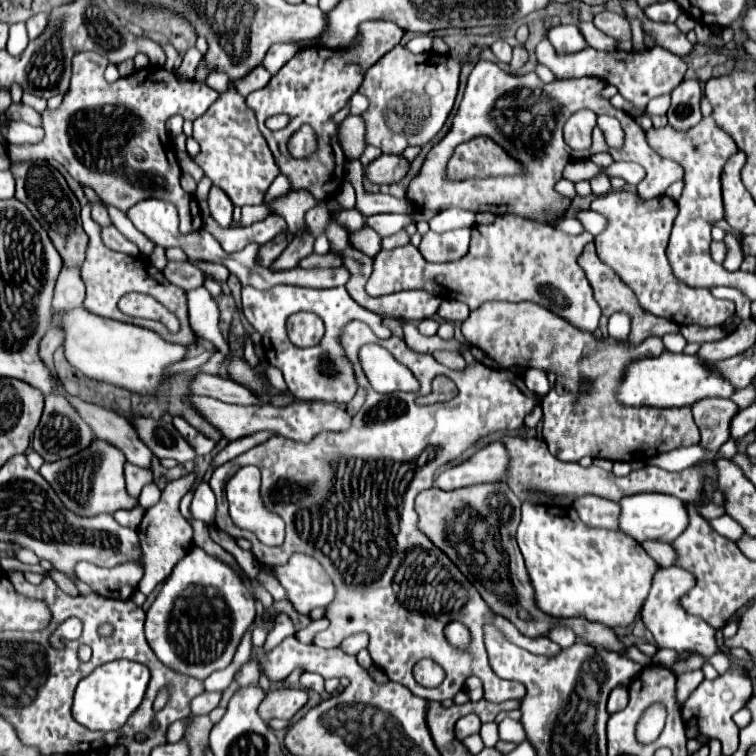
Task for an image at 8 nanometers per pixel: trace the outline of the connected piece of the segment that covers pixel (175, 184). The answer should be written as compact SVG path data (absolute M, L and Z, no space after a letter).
M80 52L76 54L76 58L72 58L72 80L70 80L68 92L64 94L62 104L56 110L46 108L40 114L42 128L46 132L44 138L38 144L22 144L22 146L6 144L10 162L18 164L26 160L56 160L70 172L70 176L78 184L90 186L102 200L114 204L124 213L147 198L168 200L178 208L182 234L200 230L202 228L200 208L196 198L184 192L180 186L182 172L176 164L175 147L165 125L166 120L174 114L180 114L188 120L202 116L217 100L219 93L196 80L182 82L176 78L174 72L166 72L162 68L158 68L156 72L150 72L154 68L142 68L126 78L118 78L116 82L106 82L102 74L102 66L106 66L106 58L96 52Z

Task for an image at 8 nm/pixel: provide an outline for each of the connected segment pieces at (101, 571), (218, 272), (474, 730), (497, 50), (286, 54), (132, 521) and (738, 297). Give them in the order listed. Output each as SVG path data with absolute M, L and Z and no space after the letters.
M90 562L76 564L76 576L84 580L96 594L114 600L130 600L142 578L142 568L122 564L116 568L100 568Z
M189 258L189 262L196 264L202 272L206 272L210 278L214 278L216 282L226 282L230 276L230 270L222 264L208 264L208 262L198 262L198 260Z
M468 714L468 716L464 716L464 718L460 718L460 720L456 722L456 726L454 726L454 736L462 742L466 736L478 734L478 732L480 732L480 726L482 726L480 718L478 718L476 714Z
M496 40L494 44L492 44L492 52L494 52L494 56L500 60L500 62L510 62L510 58L512 58L512 46L506 42L506 40Z
M274 44L268 54L264 56L264 62L262 66L270 72L270 74L276 74L300 48L294 46L294 44Z
M138 504L138 506L130 508L130 510L118 510L118 512L114 514L114 518L116 518L116 522L118 522L118 524L122 524L122 526L138 528L138 526L140 526L140 522L142 522L144 512L146 512L146 510Z
M714 286L714 288L710 288L710 294L712 294L714 298L726 298L726 300L732 300L732 302L736 304L736 316L738 316L740 320L748 320L748 318L750 318L750 300L744 298L738 290Z

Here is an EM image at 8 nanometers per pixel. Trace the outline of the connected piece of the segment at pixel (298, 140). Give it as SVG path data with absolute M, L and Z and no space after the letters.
M302 126L302 130L292 136L288 148L294 158L304 158L306 154L312 154L316 150L316 134L312 132L312 128Z

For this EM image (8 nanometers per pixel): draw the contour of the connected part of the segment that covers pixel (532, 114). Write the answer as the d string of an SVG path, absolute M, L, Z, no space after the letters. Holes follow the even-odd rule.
M478 60L476 66L472 68L470 72L470 78L468 78L468 84L466 84L466 90L464 90L464 102L460 104L456 116L454 116L454 126L448 130L448 134L426 154L424 158L424 164L420 168L420 172L410 180L408 188L406 188L406 198L410 202L414 202L414 208L418 210L448 210L448 208L462 208L462 210L470 210L470 212L494 212L496 216L502 216L502 214L516 214L520 218L530 218L534 222L544 222L548 216L552 214L564 214L572 200L558 194L556 192L556 182L562 178L562 170L564 166L570 162L570 160L580 160L580 158L590 158L592 154L596 152L610 152L612 158L616 162L624 160L624 162L636 162L640 164L644 170L646 170L646 178L638 184L638 194L642 198L656 198L656 196L662 196L666 192L666 188L676 182L676 180L682 180L682 166L676 164L674 160L668 160L668 158L662 158L660 154L656 154L648 142L646 142L646 136L644 136L644 130L638 126L638 122L626 114L624 110L618 110L610 104L608 98L602 96L602 90L604 86L608 86L608 82L604 82L604 78L554 78L550 84L544 84L534 72L530 74L522 74L522 76L512 76L512 74L506 74L504 70L500 70L494 62L488 62L488 60ZM578 110L592 110L594 114L608 114L608 116L616 116L620 122L622 122L622 128L624 128L624 146L614 150L614 148L608 148L606 142L604 142L604 134L594 128L594 140L592 140L592 146L588 150L580 150L580 152L574 152L572 148L568 148L564 144L564 138L562 138L562 126L564 122ZM476 136L488 136L488 138L494 138L494 142L498 146L502 146L504 150L508 150L508 154L512 154L516 158L516 162L520 162L522 166L522 172L516 174L516 176L492 176L492 178L472 178L472 180L450 180L448 174L446 174L446 164L448 164L448 158L452 156L454 148L462 142L468 142Z

